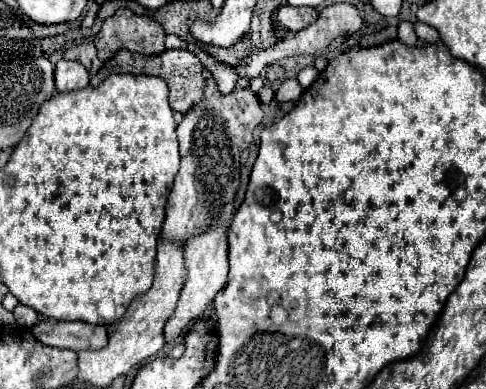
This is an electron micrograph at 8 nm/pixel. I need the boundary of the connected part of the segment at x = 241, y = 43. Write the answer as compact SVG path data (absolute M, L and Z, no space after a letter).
M246 36L244 40L238 40L238 44L234 44L232 48L216 48L216 46L208 44L208 46L206 46L206 52L212 54L212 56L216 56L218 60L222 60L222 62L226 62L226 64L232 64L232 66L236 68L238 62L242 62L242 60L246 60L246 58L250 56L252 48L254 48L254 46L252 46L252 42L250 42L248 36Z

